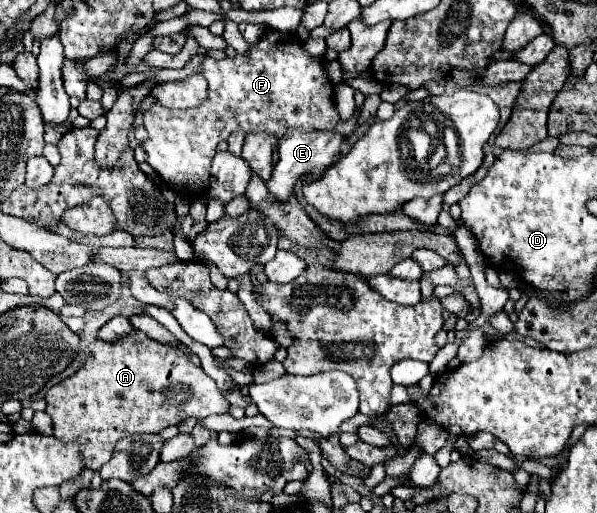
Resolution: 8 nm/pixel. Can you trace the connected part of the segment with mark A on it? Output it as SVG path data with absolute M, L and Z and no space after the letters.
M134 332L132 336L124 336L124 340L116 344L104 344L96 340L88 348L86 364L64 382L52 386L46 392L46 412L54 420L54 436L60 442L78 442L80 454L84 458L86 468L100 470L114 452L114 446L124 436L134 434L152 434L160 432L166 426L178 424L184 418L196 416L206 418L210 414L228 412L230 404L218 390L216 382L200 368L194 366L188 356L180 348L168 348L154 340L150 340L144 332Z

